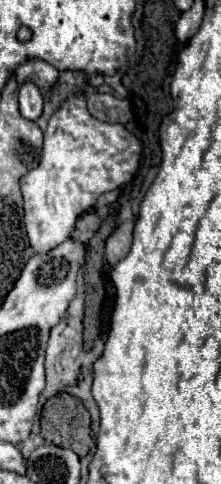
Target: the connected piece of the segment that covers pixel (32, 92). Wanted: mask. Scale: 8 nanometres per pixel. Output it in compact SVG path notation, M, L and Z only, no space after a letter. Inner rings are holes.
M25 82L19 88L19 112L27 120L37 120L43 110L43 96L33 82Z

